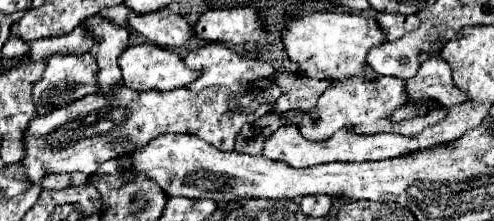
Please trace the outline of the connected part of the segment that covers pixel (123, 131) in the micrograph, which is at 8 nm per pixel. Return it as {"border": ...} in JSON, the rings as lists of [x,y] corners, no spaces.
{"border":[[[271,78],[257,82],[241,80],[227,88],[213,86],[201,92],[191,92],[189,88],[137,92],[123,86],[111,96],[89,94],[67,108],[57,108],[47,116],[31,120],[31,126],[25,132],[27,156],[23,164],[27,164],[27,174],[35,180],[35,186],[39,186],[49,172],[81,172],[91,176],[103,162],[123,154],[127,144],[147,144],[153,136],[167,132],[195,134],[219,150],[233,150],[243,124],[265,116],[281,94],[283,90],[271,84]]]}

